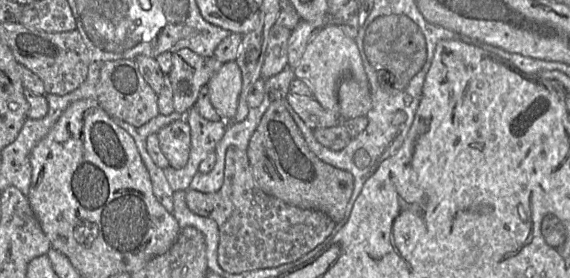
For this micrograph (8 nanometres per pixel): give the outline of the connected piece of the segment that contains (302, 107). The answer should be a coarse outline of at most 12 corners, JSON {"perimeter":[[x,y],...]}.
{"perimeter":[[289,92],[286,100],[311,130],[333,127],[340,119],[313,96]]}

